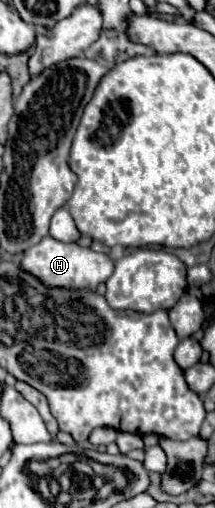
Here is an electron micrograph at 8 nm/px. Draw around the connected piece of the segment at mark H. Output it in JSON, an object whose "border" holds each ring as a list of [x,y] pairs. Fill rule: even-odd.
{"border":[[[46,236],[36,246],[24,252],[22,264],[28,274],[36,276],[48,288],[68,288],[68,290],[96,290],[100,282],[106,282],[114,272],[114,262],[104,252],[94,252],[90,248],[82,248],[78,244],[60,242],[52,236]]]}

